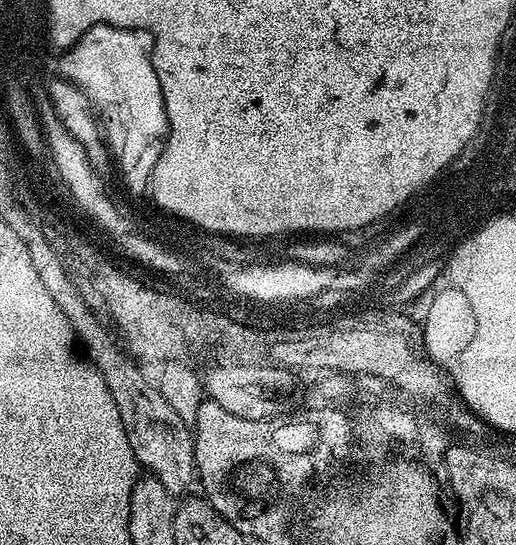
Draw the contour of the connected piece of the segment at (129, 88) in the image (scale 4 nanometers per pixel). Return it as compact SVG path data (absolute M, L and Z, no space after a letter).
M115 20L102 21L93 26L88 26L85 32L88 34L88 89L85 95L91 101L91 107L98 114L99 120L102 122L102 129L105 134L117 133L118 136L124 137L124 157L128 160L128 165L133 169L136 174L141 178L150 179L154 175L154 167L156 166L156 160L153 155L160 153L164 148L167 148L167 144L170 143L172 121L170 119L168 99L165 96L163 89L163 82L158 70L156 69L156 60L153 55L153 36L150 35L144 27L134 26L132 24L117 23Z

